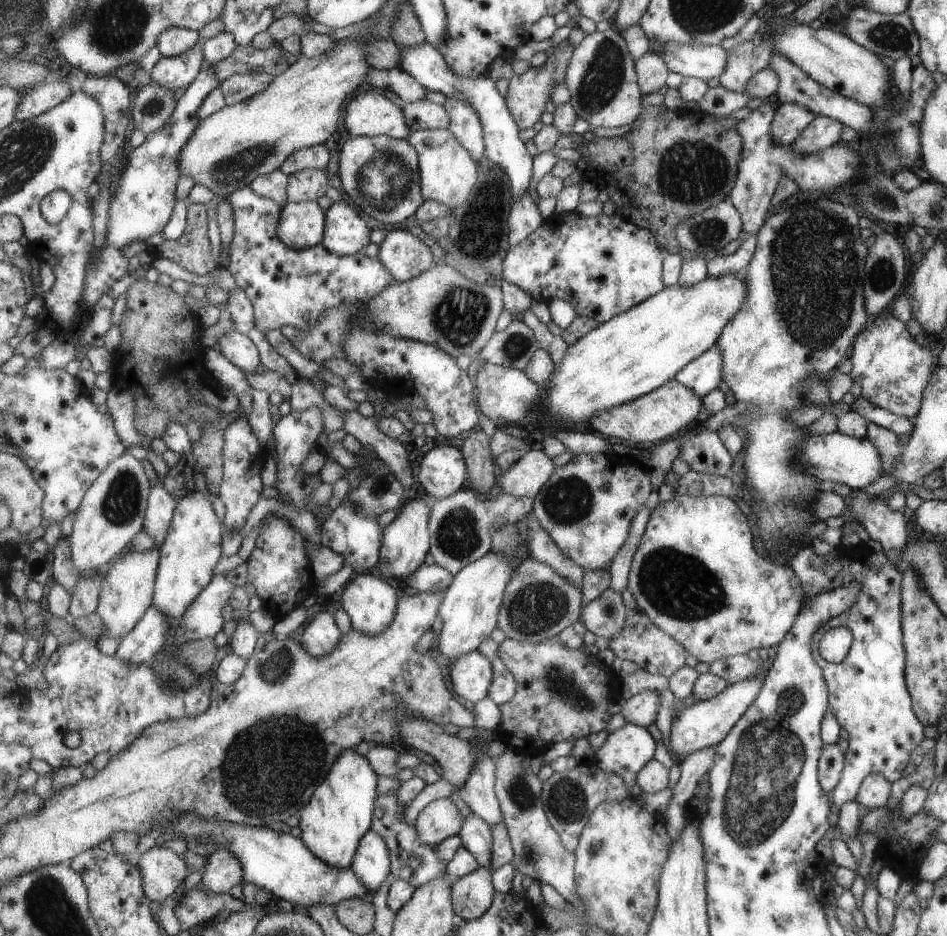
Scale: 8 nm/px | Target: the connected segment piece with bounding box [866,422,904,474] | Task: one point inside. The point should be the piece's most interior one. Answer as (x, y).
(888, 444)

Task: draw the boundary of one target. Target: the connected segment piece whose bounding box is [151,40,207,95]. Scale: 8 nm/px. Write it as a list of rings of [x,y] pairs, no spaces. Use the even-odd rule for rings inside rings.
[[[200,40],[174,57],[162,56],[152,68],[152,82],[173,89],[179,95],[185,92],[207,62],[203,52],[204,43],[204,40]]]

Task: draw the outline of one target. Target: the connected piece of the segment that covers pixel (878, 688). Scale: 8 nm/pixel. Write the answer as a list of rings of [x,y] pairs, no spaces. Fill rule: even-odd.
[[[863,542],[856,547],[844,548],[838,546],[835,550],[838,558],[831,564],[823,564],[825,556],[816,556],[811,546],[799,550],[789,561],[797,578],[802,584],[804,597],[810,597],[821,589],[830,591],[857,590],[858,597],[852,605],[844,610],[833,622],[836,626],[843,626],[849,629],[852,634],[852,643],[847,656],[840,663],[830,663],[821,658],[818,651],[818,642],[829,630],[829,624],[820,624],[817,630],[811,634],[812,658],[821,667],[824,681],[828,689],[828,708],[832,710],[838,725],[844,728],[848,734],[848,745],[844,753],[844,768],[841,772],[840,782],[831,792],[830,801],[835,808],[839,808],[844,802],[852,801],[861,781],[868,774],[877,773],[888,779],[890,783],[901,778],[901,771],[909,760],[909,753],[917,744],[923,740],[923,726],[912,709],[911,695],[907,694],[903,680],[903,647],[901,646],[901,625],[900,625],[900,588],[902,572],[895,568],[883,551],[868,542]]]

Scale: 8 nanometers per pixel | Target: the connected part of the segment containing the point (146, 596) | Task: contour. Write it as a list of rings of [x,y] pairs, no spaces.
[[[157,547],[146,551],[126,551],[125,556],[118,558],[108,570],[102,582],[97,610],[108,628],[104,637],[123,637],[129,634],[152,607],[161,557],[160,549]]]

